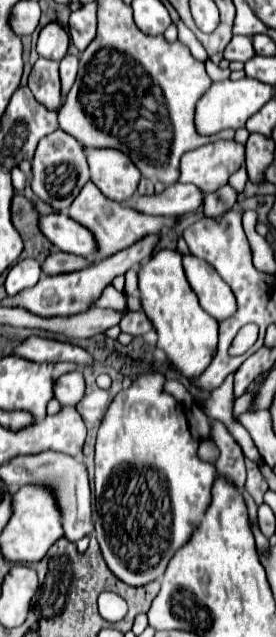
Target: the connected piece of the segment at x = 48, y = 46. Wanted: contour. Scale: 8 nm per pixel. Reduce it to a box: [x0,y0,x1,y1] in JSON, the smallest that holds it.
[36,23,70,61]

